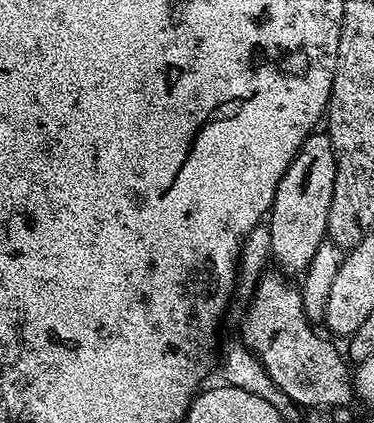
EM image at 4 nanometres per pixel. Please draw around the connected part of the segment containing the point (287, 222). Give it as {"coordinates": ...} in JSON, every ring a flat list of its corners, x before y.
{"coordinates":[[313,131,302,143,298,155,286,167,286,175,276,188,270,220,267,222,274,261,285,269,283,272,303,274,314,251,328,235,328,216,334,199,336,160,327,132]]}

